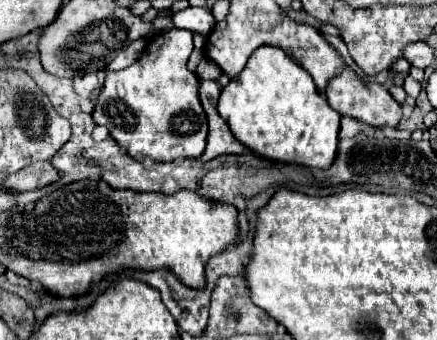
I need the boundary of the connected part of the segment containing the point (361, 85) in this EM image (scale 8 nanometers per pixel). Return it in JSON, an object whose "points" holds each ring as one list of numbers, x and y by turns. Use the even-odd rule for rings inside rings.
{"points":[[345,68,343,74,339,78,333,78,327,84,327,102,333,110,337,110,341,116,349,116,355,118,359,122,365,122,369,126,375,128,383,128,383,126,397,126,401,120,401,104,389,94,387,84,379,84,379,82,371,82,371,80,363,80,359,78,353,70]]}

